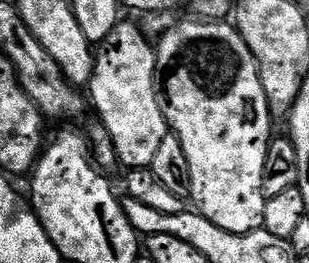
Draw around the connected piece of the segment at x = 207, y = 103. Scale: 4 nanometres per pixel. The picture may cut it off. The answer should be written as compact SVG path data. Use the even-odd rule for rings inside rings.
M223 19L194 20L177 22L172 29L165 30L163 38L157 41L155 63L158 72L161 74L163 114L167 117L170 132L176 133L179 136L181 147L185 147L185 155L189 158L189 171L193 174L193 187L191 188L190 200L192 202L195 201L194 208L201 215L205 215L205 219L209 219L209 223L217 223L217 227L221 227L225 231L251 233L254 229L262 229L263 220L265 219L265 203L268 197L263 193L263 176L265 175L267 145L273 136L273 130L271 130L271 124L273 124L271 108L267 102L265 87L259 78L259 64L257 63L257 59L253 55L253 51L249 51L245 39L241 39L239 30L235 28L234 24L228 23Z

